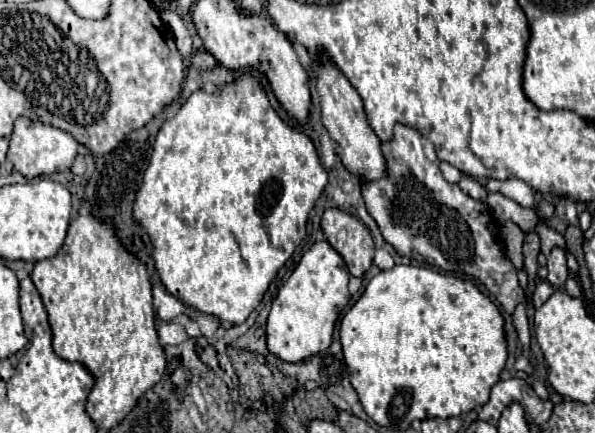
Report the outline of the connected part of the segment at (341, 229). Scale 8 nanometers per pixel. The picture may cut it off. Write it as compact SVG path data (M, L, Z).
M326 209L322 215L326 241L344 257L350 275L362 277L372 265L374 241L368 227L342 209Z

